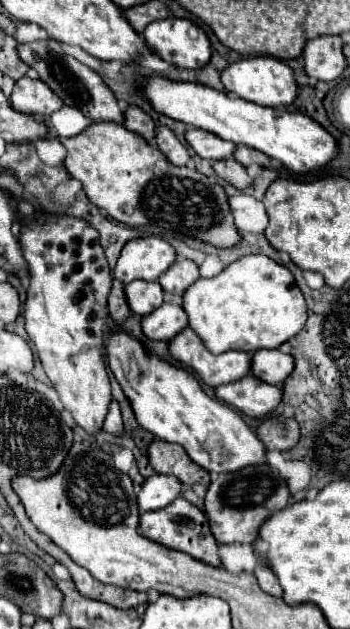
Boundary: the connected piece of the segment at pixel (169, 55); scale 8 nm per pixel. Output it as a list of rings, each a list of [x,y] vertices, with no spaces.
[[[165,18],[165,20],[157,20],[157,22],[151,22],[145,32],[143,32],[143,38],[147,42],[147,48],[159,56],[161,60],[177,66],[177,68],[185,68],[185,70],[197,70],[197,68],[203,68],[209,58],[211,58],[211,44],[209,44],[209,38],[205,34],[203,28],[199,28],[197,24],[193,24],[191,20],[185,20],[185,18]]]

